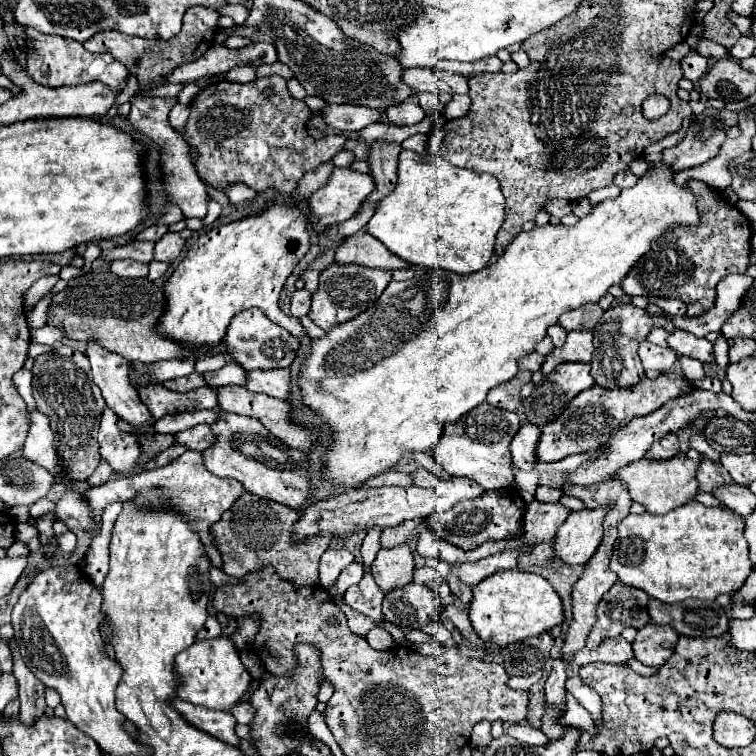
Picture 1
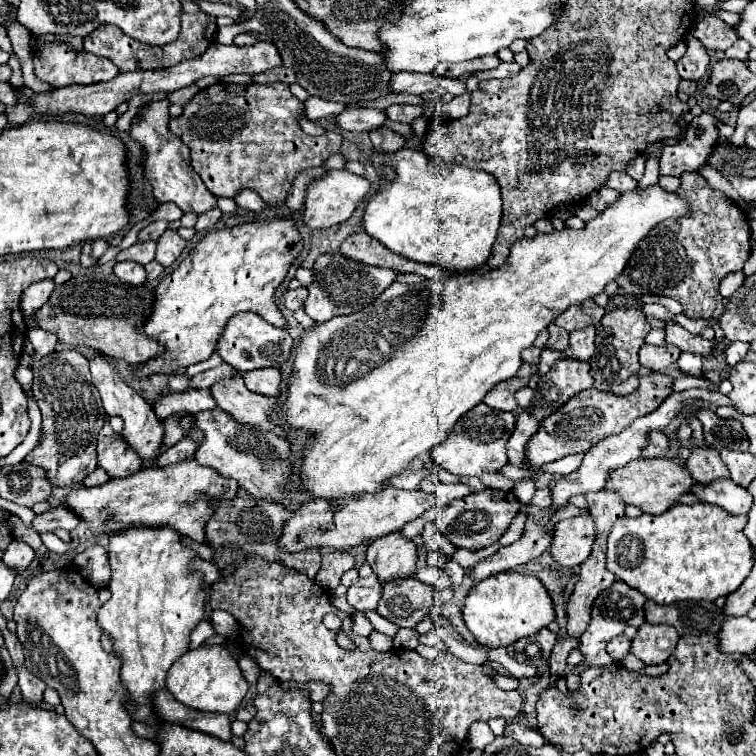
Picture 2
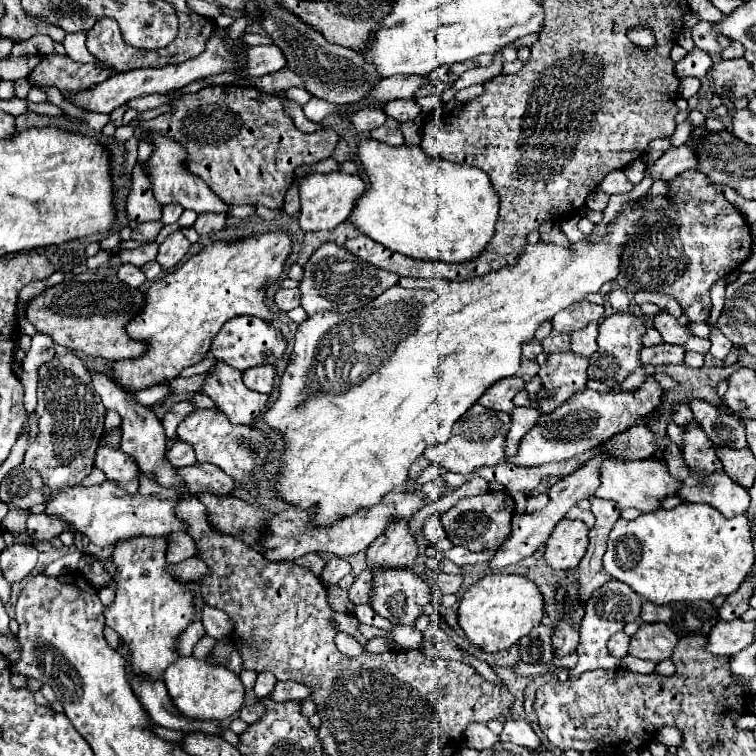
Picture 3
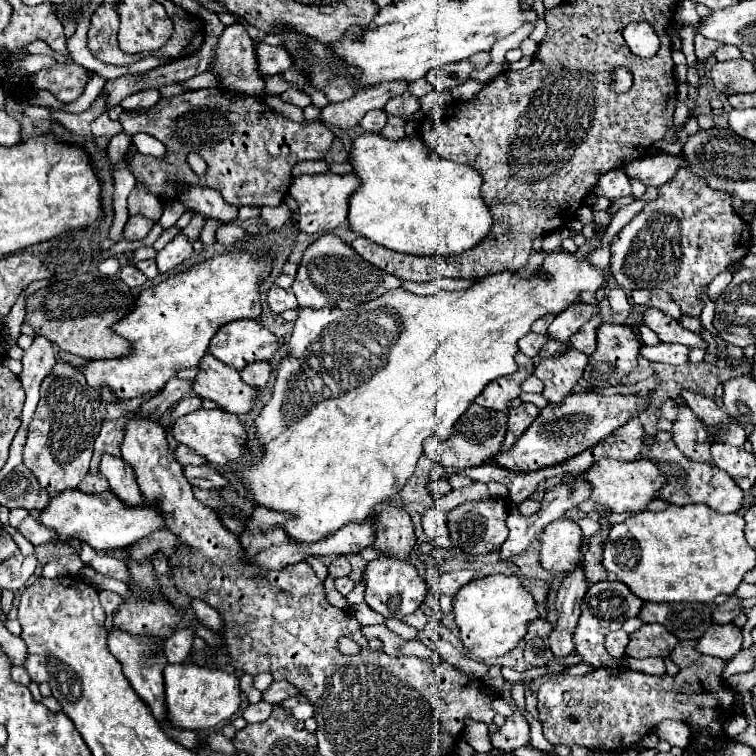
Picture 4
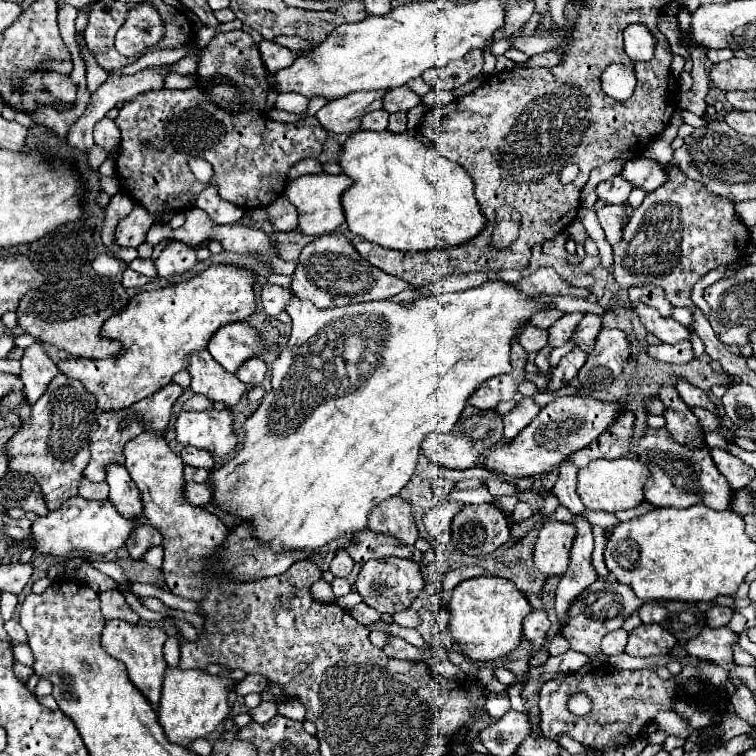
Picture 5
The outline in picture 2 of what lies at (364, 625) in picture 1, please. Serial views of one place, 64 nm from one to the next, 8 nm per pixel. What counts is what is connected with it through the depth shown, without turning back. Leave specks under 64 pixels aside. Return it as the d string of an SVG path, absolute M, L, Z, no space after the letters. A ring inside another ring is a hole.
M356 612L356 614L352 614L352 618L354 618L354 626L352 626L352 630L354 630L354 634L362 634L362 636L370 636L372 634L372 624L360 614L360 612Z

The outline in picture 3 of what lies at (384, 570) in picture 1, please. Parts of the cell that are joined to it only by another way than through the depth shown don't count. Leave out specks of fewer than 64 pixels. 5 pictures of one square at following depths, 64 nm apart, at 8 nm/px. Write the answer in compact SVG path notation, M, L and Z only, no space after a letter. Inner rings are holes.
M394 520L384 530L384 536L378 536L366 550L366 560L372 568L412 568L418 554L418 546L414 536L410 534L408 520Z

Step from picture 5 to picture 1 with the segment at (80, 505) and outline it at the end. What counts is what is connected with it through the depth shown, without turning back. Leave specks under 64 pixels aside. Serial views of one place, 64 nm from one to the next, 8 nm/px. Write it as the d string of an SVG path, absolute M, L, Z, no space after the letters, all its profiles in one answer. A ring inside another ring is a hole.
M186 450L168 466L156 470L144 470L118 480L108 480L102 486L84 490L84 500L88 500L92 516L102 516L104 508L110 502L126 502L126 500L134 500L136 506L142 510L176 510L180 512L180 516L184 516L184 520L188 520L188 524L192 524L192 530L196 530L204 546L214 546L210 534L212 524L220 520L222 512L230 508L242 492L244 488L240 482L232 478L214 476L204 468L200 452Z

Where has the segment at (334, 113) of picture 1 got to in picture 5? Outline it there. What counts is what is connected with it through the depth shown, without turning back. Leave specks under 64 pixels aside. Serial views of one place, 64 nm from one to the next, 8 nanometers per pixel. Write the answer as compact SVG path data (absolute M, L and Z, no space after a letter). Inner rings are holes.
M382 108L380 110L374 110L374 112L368 112L366 116L362 116L362 128L364 130L386 130L388 126L388 112L384 112Z

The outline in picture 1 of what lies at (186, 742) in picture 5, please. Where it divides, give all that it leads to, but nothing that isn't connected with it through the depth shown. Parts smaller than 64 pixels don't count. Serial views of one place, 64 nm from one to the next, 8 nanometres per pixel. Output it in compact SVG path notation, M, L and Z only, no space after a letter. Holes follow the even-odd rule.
M212 638L212 640L202 640L180 652L174 660L174 670L180 680L176 694L178 698L198 704L204 708L212 710L230 710L234 704L242 700L242 696L250 688L250 674L240 662L240 656L236 652L236 646L232 644L230 638Z

